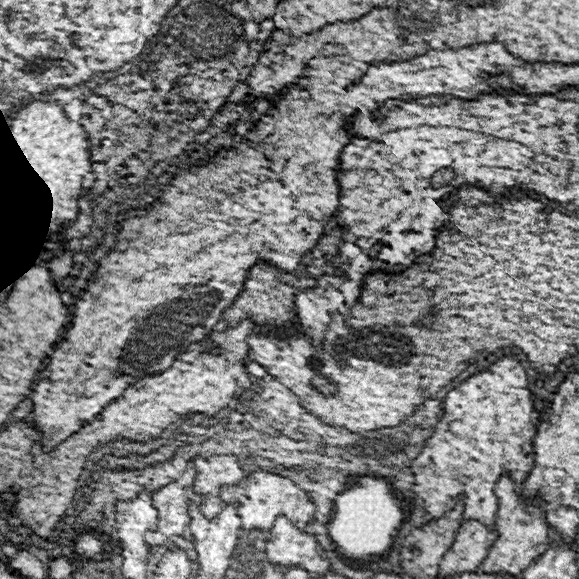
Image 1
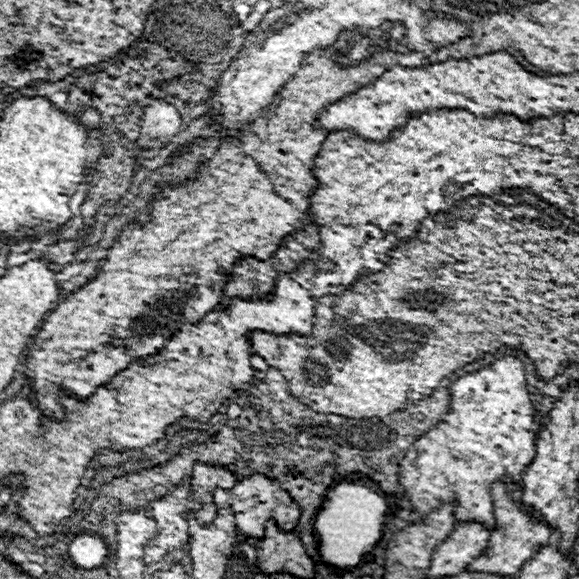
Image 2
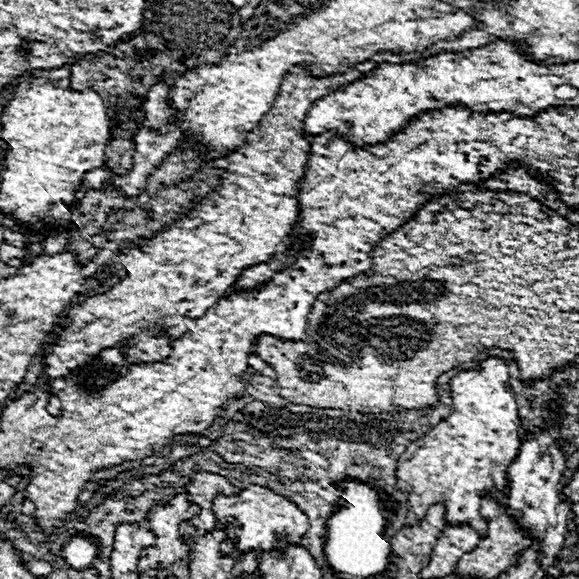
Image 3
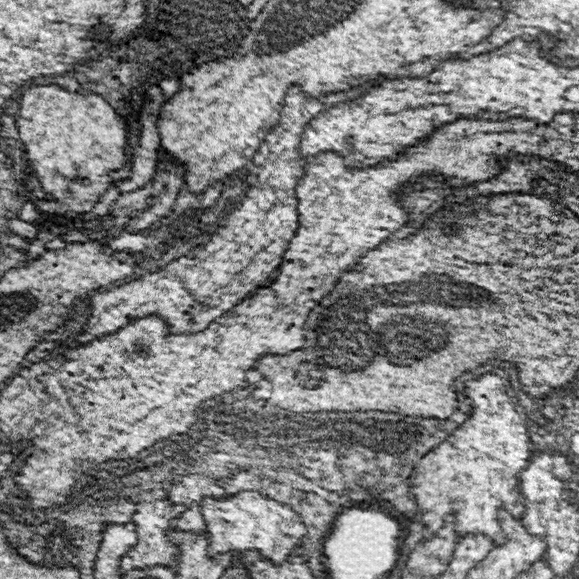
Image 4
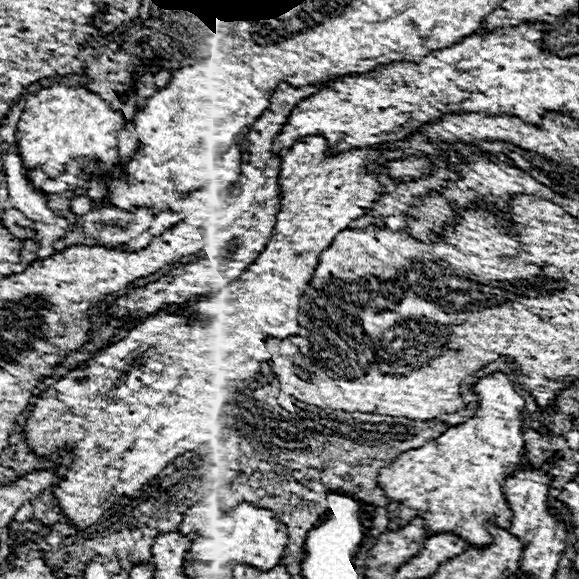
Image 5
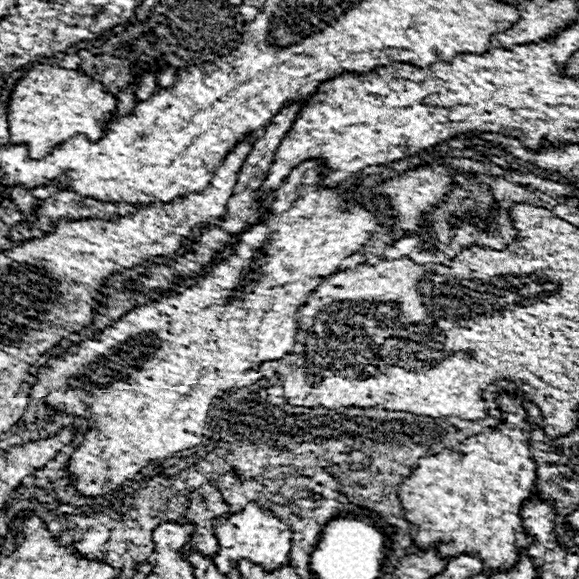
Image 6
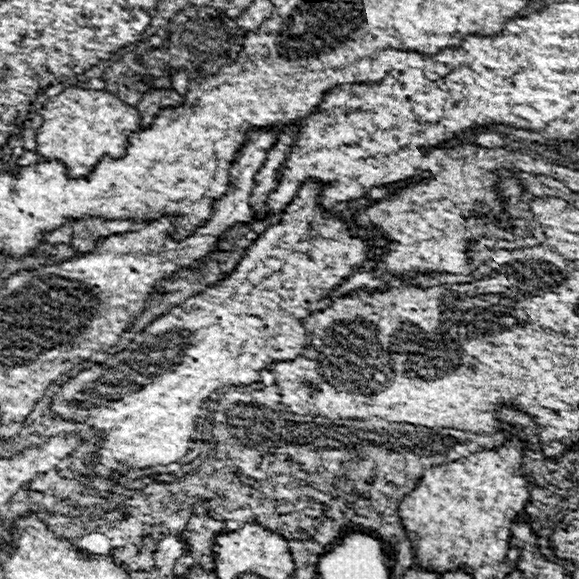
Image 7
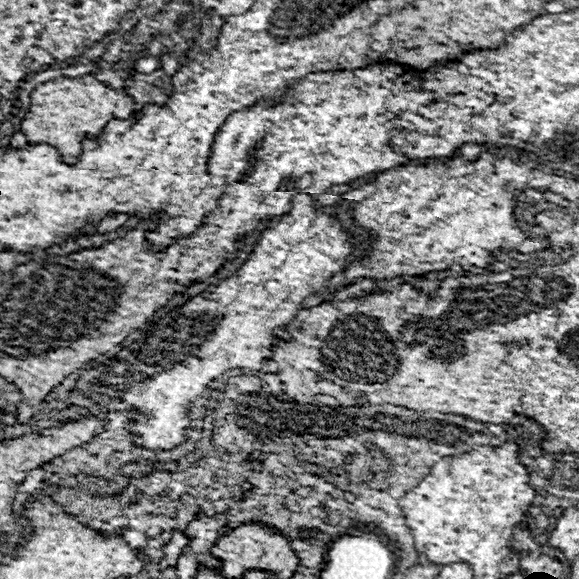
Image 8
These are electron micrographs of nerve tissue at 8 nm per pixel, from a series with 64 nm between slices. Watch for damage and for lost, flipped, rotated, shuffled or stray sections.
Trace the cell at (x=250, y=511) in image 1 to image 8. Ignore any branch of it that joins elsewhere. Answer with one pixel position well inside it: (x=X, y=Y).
(x=254, y=546)

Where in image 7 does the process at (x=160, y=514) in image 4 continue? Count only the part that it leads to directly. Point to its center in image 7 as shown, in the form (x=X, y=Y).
(x=171, y=548)

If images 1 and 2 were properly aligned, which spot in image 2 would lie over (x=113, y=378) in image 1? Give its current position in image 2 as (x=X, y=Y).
(x=101, y=362)

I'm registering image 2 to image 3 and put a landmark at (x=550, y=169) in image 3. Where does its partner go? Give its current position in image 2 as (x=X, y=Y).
(x=556, y=178)

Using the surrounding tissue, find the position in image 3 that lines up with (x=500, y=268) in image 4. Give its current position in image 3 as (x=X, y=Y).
(x=492, y=265)

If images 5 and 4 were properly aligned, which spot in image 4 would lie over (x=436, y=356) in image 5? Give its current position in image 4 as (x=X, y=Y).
(x=440, y=353)

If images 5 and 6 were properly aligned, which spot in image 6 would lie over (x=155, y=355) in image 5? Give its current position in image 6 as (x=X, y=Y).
(x=143, y=352)

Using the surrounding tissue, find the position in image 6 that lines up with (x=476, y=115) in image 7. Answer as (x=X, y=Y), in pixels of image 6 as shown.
(x=469, y=130)

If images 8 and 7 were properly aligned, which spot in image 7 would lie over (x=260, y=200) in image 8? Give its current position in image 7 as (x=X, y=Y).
(x=254, y=210)

